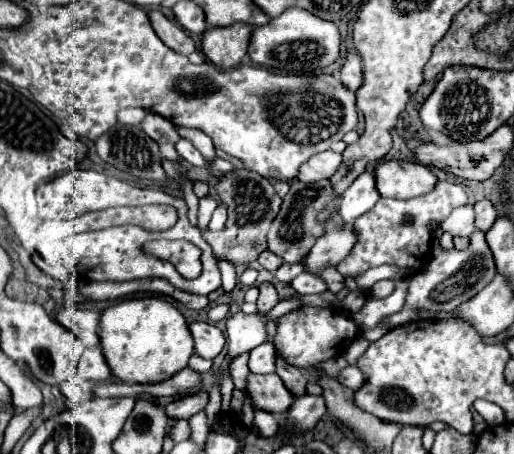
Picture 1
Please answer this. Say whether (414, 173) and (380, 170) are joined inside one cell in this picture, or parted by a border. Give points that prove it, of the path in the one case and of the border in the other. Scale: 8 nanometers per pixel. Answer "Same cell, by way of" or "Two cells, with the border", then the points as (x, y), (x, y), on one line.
Same cell, by way of (383, 172)

